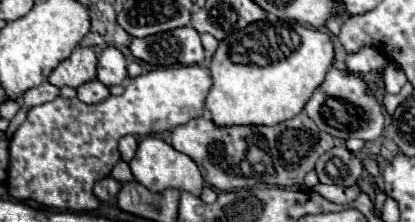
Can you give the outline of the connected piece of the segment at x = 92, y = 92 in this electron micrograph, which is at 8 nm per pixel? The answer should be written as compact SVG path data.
M91 80L77 88L77 96L85 104L101 104L105 98L109 98L109 88L103 86L99 80Z

